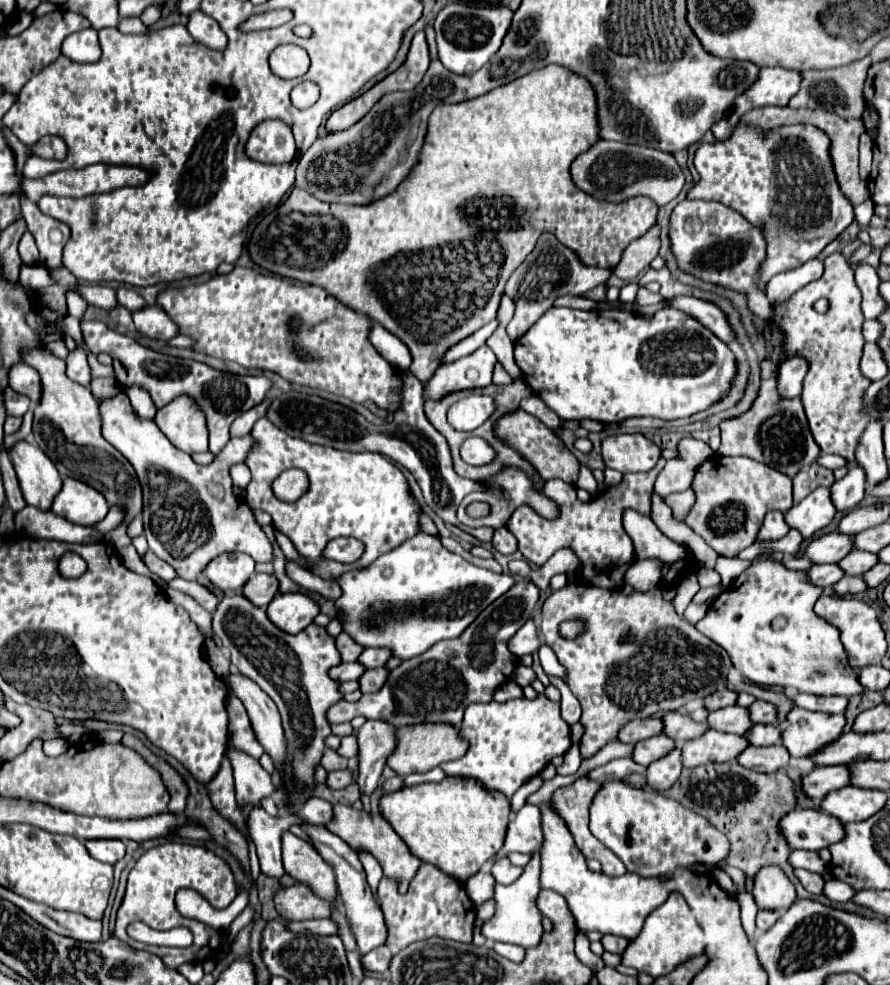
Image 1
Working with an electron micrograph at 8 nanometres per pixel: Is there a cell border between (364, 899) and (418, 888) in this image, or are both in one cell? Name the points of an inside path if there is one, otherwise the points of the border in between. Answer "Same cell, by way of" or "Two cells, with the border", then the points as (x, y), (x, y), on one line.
Two cells, with the border (376, 893), (376, 899), (380, 902), (385, 920), (387, 921), (387, 928), (389, 929), (387, 945)

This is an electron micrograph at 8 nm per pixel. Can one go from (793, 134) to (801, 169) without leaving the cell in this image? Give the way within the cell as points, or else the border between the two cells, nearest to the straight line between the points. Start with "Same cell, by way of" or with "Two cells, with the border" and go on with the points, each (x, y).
Same cell, by way of (794, 152)

